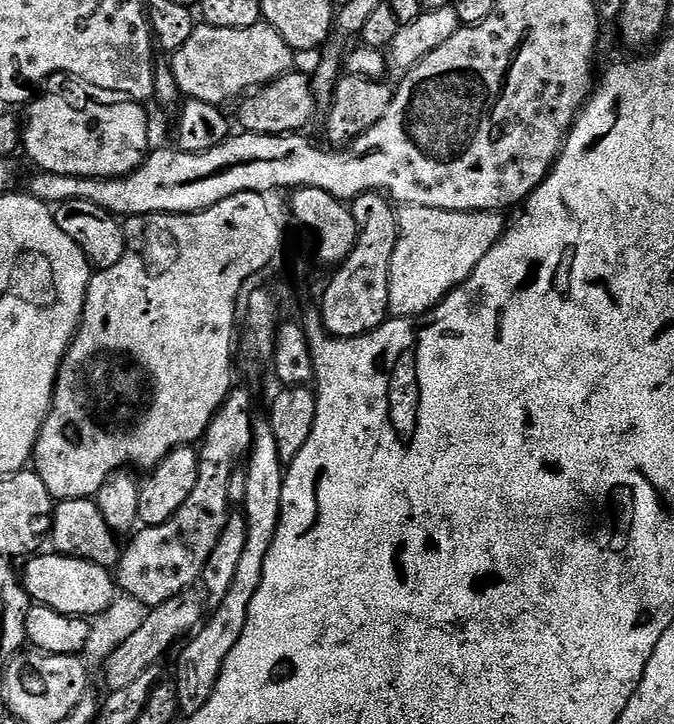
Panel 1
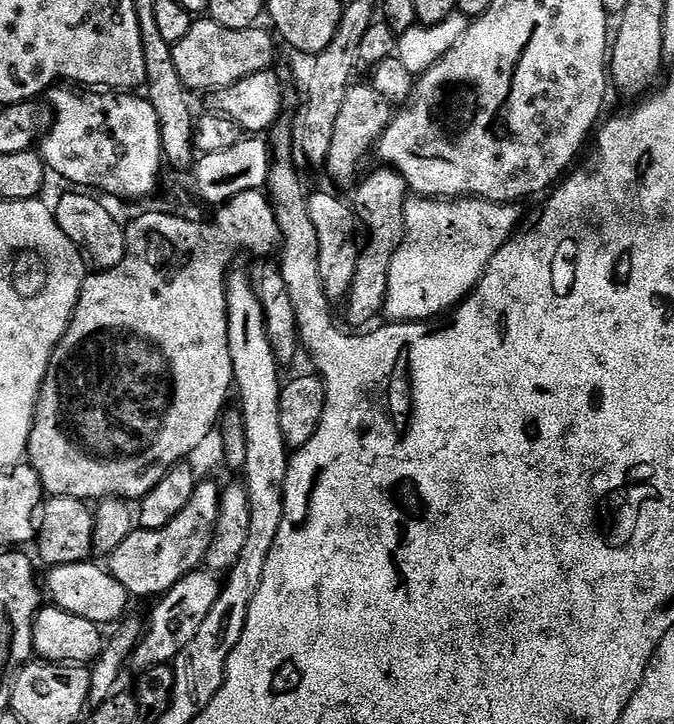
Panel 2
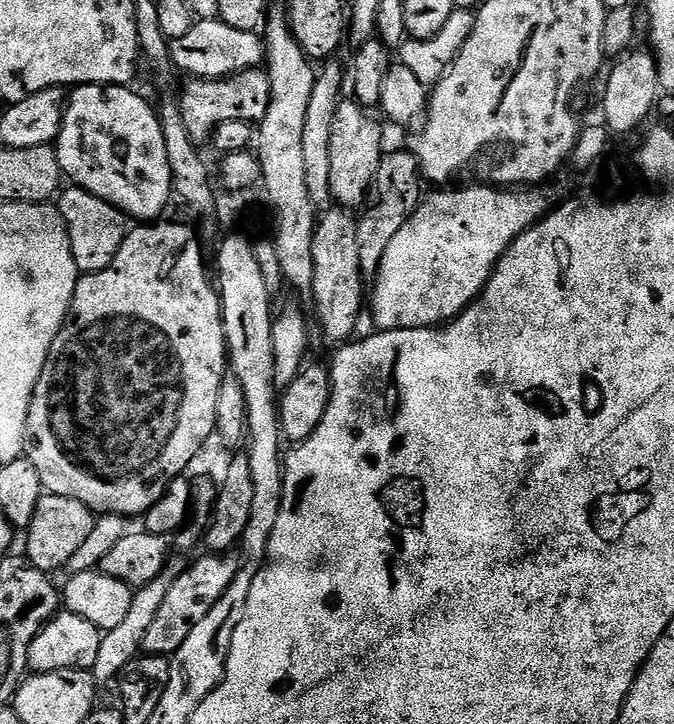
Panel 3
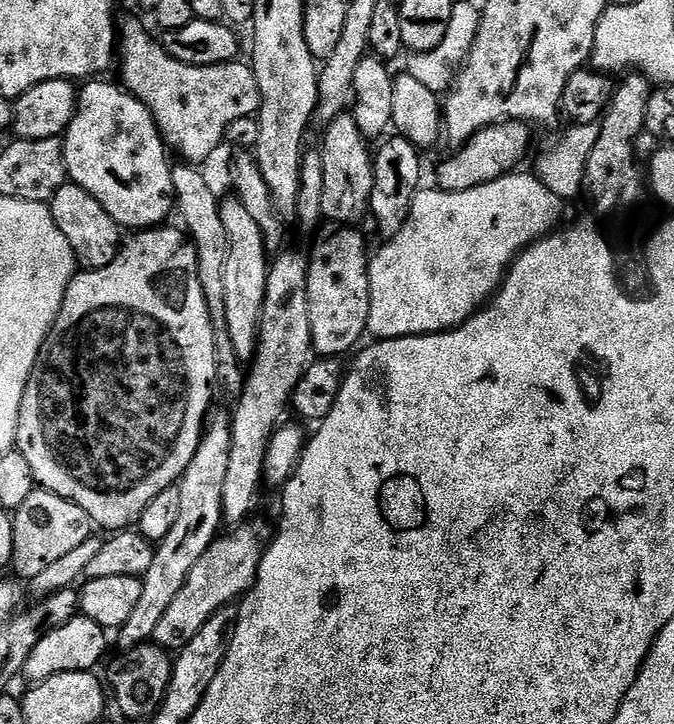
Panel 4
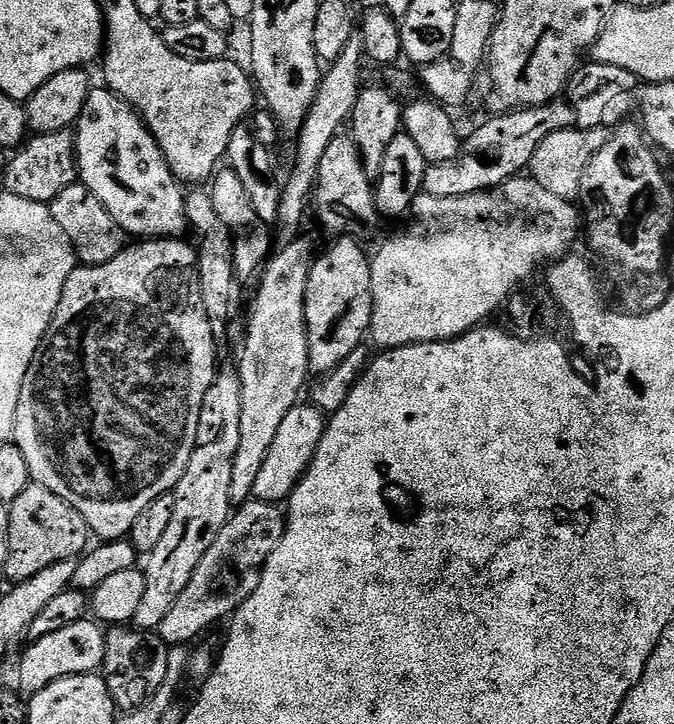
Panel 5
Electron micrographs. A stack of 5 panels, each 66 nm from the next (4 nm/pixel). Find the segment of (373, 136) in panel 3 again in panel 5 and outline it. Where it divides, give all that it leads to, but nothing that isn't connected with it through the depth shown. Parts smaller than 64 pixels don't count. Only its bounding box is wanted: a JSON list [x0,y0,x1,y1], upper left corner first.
[314,134,378,238]

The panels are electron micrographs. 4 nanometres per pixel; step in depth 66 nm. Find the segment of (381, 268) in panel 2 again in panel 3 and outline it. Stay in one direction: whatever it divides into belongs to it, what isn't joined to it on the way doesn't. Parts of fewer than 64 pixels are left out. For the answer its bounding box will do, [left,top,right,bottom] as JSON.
[357,151,422,277]

